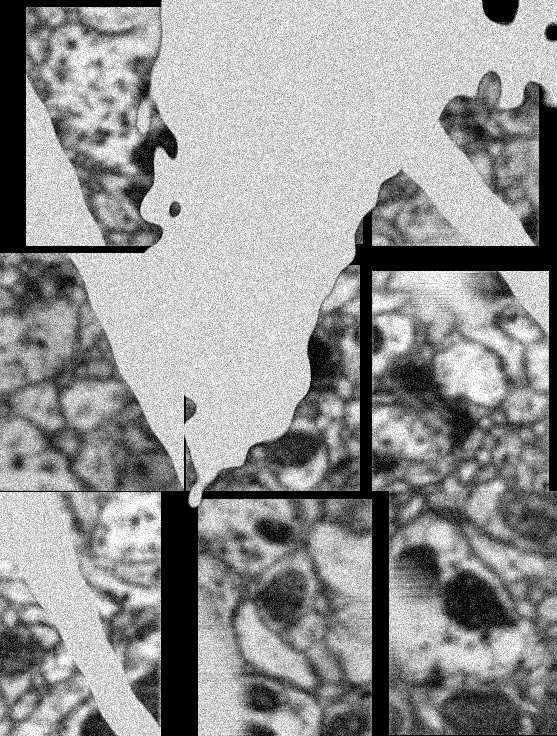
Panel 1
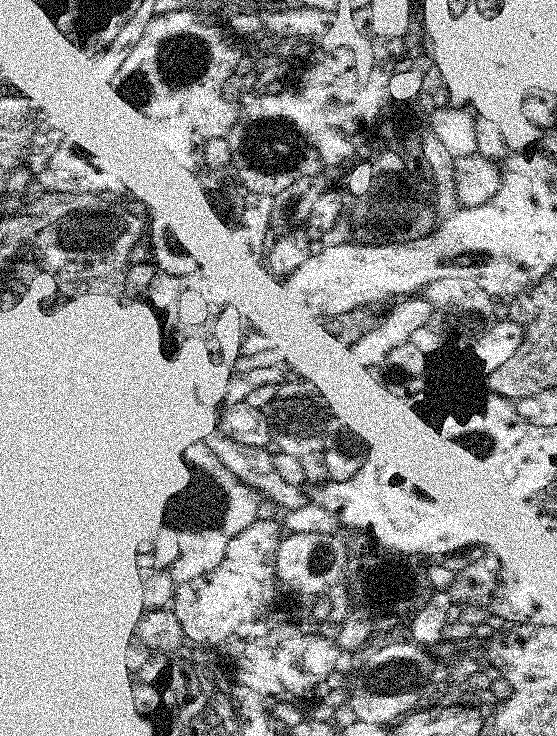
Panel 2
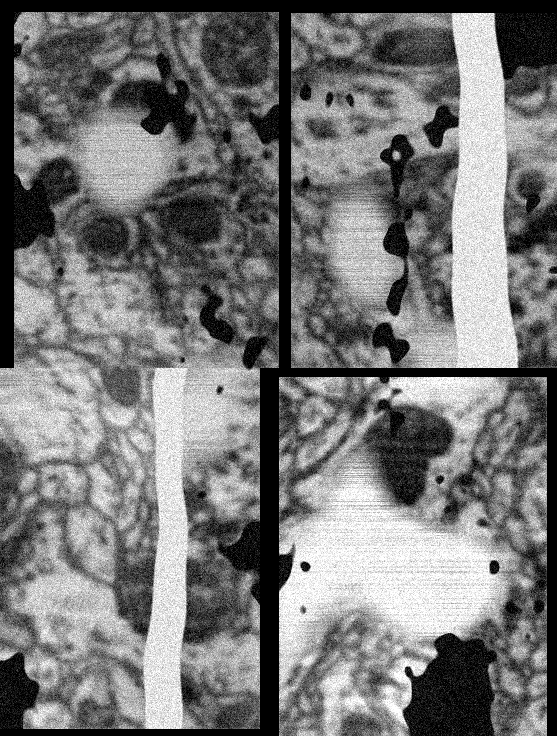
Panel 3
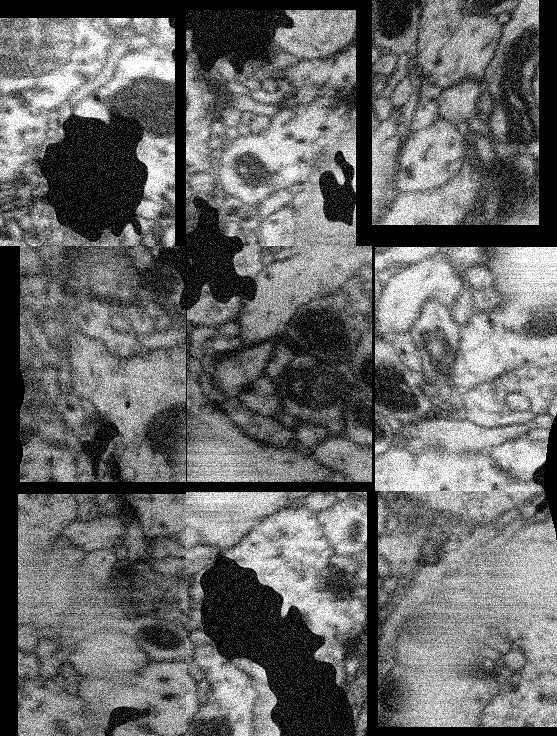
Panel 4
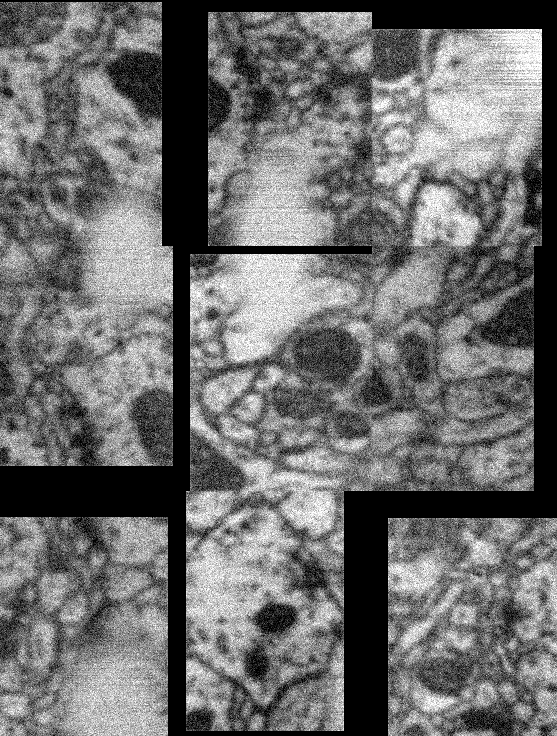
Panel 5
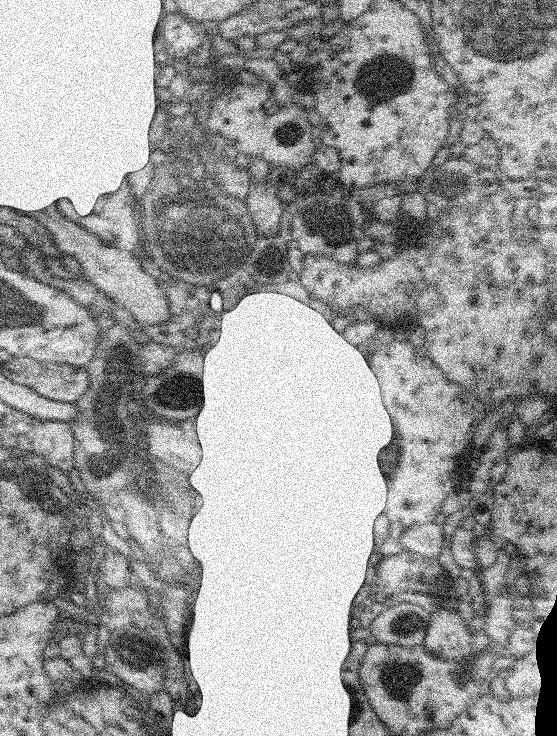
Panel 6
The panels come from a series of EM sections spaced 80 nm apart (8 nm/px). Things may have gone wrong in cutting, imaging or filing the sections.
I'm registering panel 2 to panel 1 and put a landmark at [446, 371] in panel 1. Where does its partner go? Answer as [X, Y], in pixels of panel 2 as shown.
[240, 605]

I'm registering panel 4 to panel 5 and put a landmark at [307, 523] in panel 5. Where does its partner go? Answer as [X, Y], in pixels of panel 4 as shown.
[344, 531]

